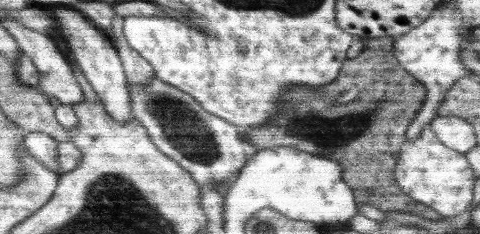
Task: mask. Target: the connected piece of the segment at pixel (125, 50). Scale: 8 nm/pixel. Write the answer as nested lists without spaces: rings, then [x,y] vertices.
[[[115,16],[113,18],[110,33],[112,33],[113,44],[117,50],[118,56],[122,61],[128,83],[129,84],[143,84],[146,86],[151,78],[157,78],[154,75],[151,64],[139,55],[125,39],[123,35],[124,18]]]

